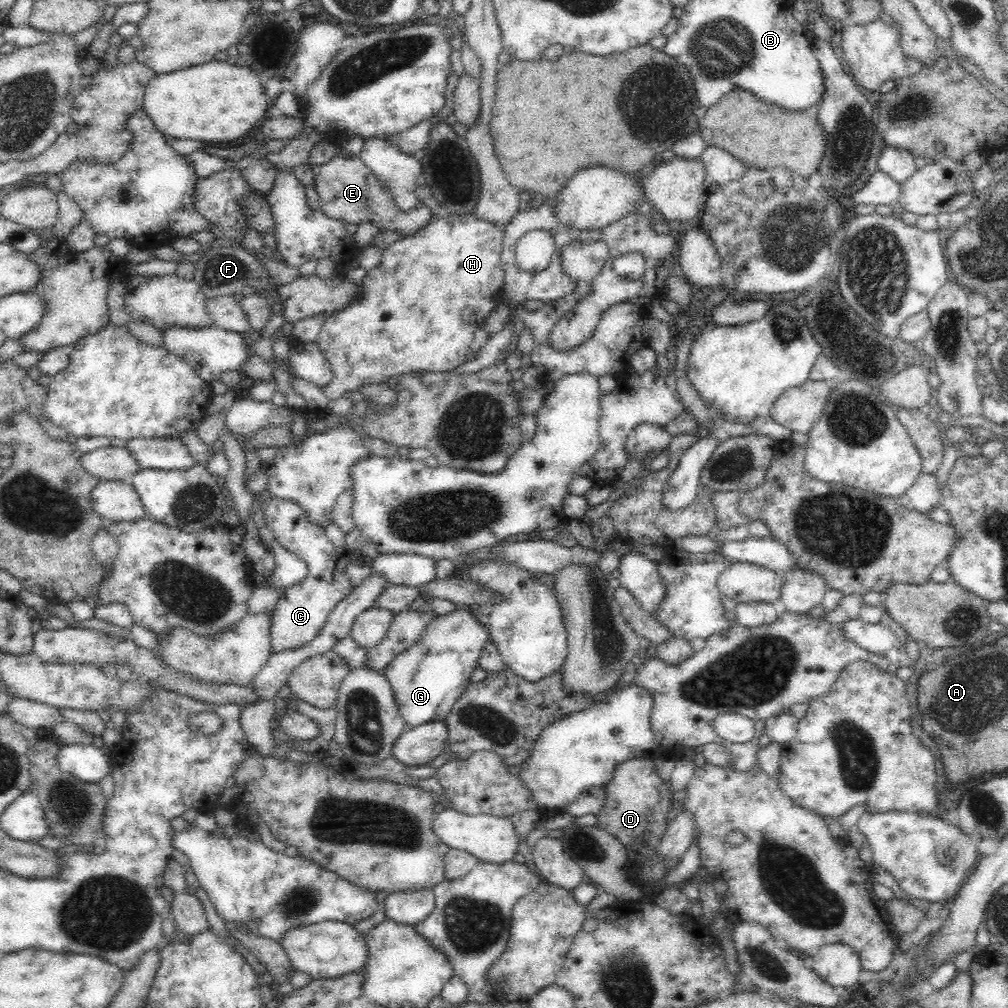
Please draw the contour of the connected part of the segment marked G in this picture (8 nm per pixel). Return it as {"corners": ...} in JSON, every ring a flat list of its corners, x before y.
{"corners":[[459,607,448,616,435,616,420,640,408,650,401,652,383,671,392,687,398,712,408,727,426,722,445,720,453,704,469,684,469,677,477,662,480,650,488,645,488,629,480,625,471,610]]}

